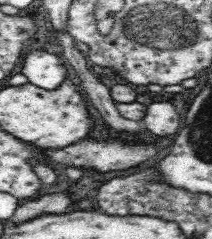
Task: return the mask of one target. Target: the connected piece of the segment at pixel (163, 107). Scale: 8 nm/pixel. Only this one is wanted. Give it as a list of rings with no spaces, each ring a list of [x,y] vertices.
[[[155,101],[152,105],[147,106],[144,119],[144,127],[158,135],[158,137],[166,137],[166,135],[174,135],[180,129],[180,115],[178,110],[171,102]]]

